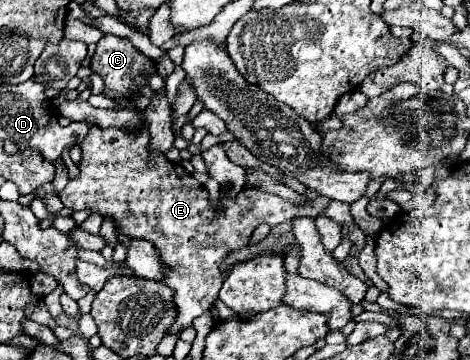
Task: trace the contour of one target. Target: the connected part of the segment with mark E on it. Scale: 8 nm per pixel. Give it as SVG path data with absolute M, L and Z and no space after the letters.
M89 126L85 142L81 142L81 176L79 180L69 180L59 198L65 208L99 212L117 232L155 244L165 266L165 284L173 288L173 302L177 306L177 322L173 322L169 334L179 334L195 318L213 308L223 284L223 258L229 250L245 246L257 224L267 222L275 226L293 216L315 218L331 202L325 196L317 196L305 204L293 204L277 194L243 186L237 196L221 192L221 212L217 212L203 184L185 172L181 164L169 162L163 154L149 154L147 144L147 126L135 134Z

